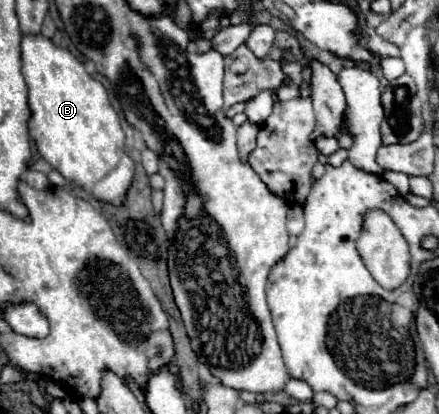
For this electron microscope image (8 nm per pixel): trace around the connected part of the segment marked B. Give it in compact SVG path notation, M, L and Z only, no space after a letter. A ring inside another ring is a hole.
M24 35L22 37L22 75L26 79L26 85L28 85L28 105L30 105L30 111L32 111L32 117L28 121L28 127L30 127L30 135L34 137L36 141L36 147L38 147L38 153L68 181L72 181L74 185L86 189L90 195L94 195L98 201L104 201L104 203L112 203L112 205L118 205L118 201L122 201L122 197L126 197L126 189L130 189L130 181L134 179L134 161L126 155L124 151L124 131L120 127L120 119L118 119L118 113L112 109L110 105L110 99L108 99L108 93L104 89L104 85L100 81L96 81L94 77L90 77L82 65L82 61L78 61L68 49L64 47L56 47L50 39L42 37L42 35Z

